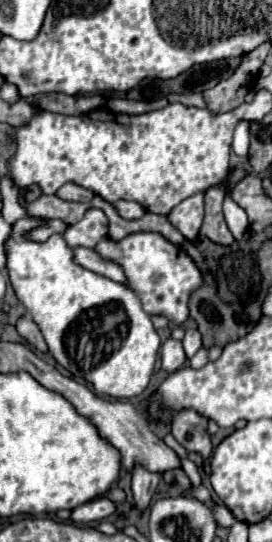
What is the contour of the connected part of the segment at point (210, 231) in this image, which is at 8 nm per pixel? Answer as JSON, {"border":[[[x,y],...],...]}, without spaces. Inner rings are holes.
{"border":[[[218,184],[206,192],[206,216],[204,216],[204,224],[200,228],[202,236],[206,236],[212,242],[222,244],[222,246],[228,246],[234,242],[234,236],[228,230],[224,214],[222,214],[222,200],[226,194],[228,194],[226,184]]]}

